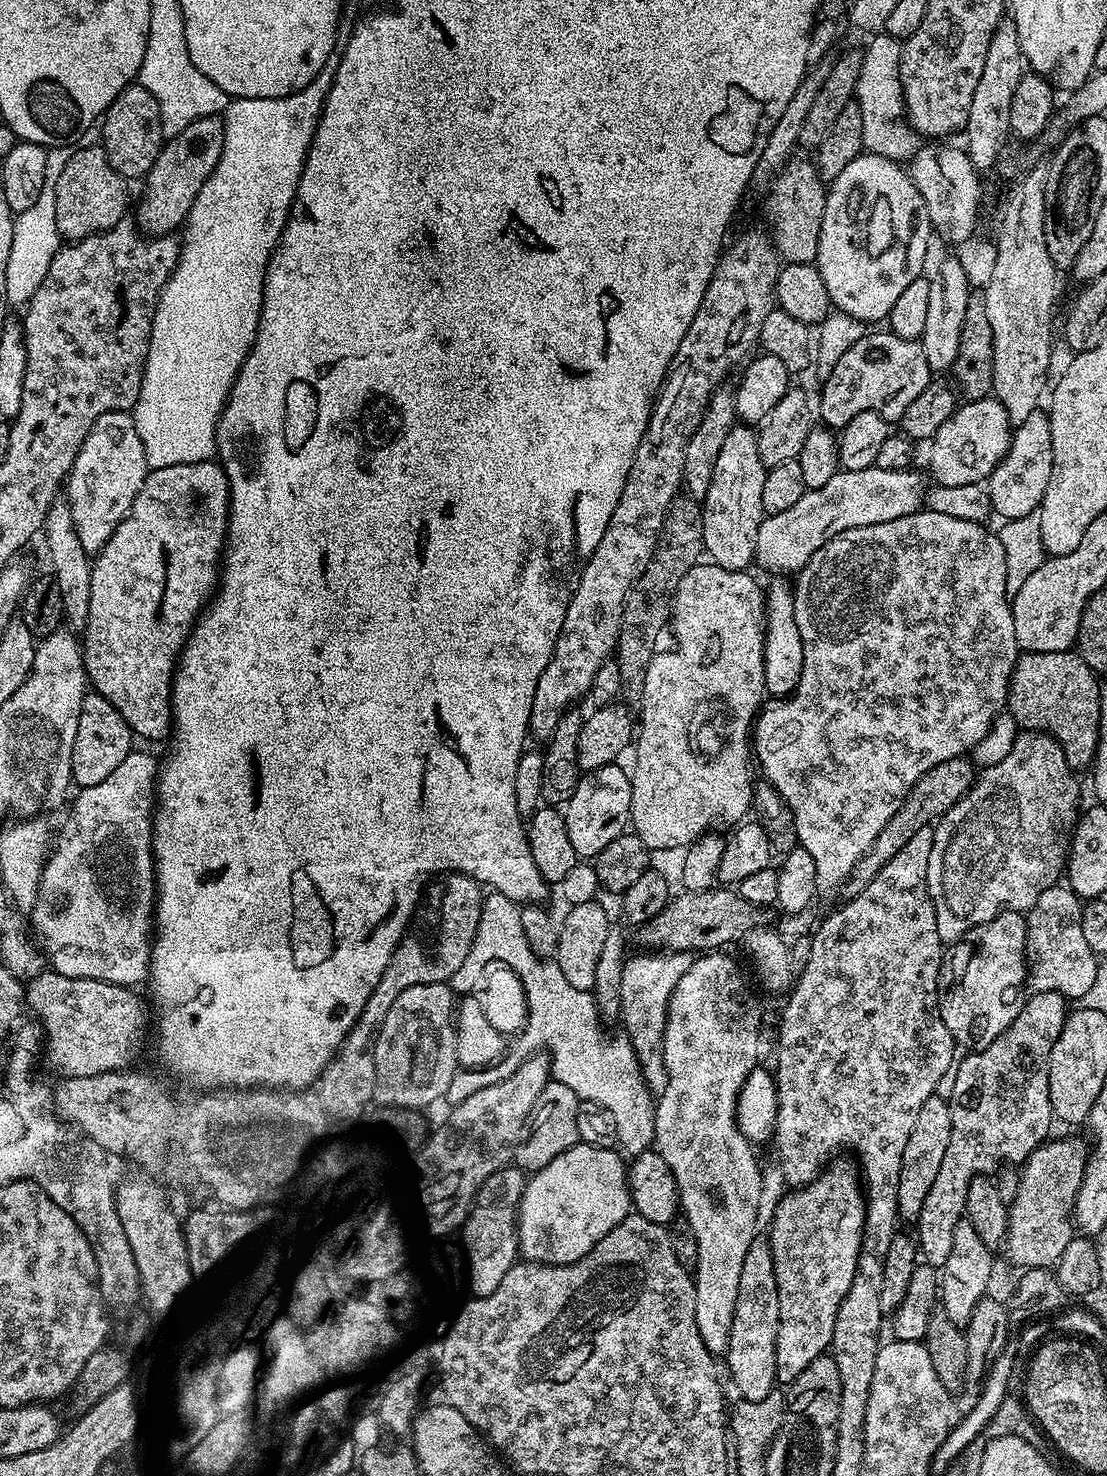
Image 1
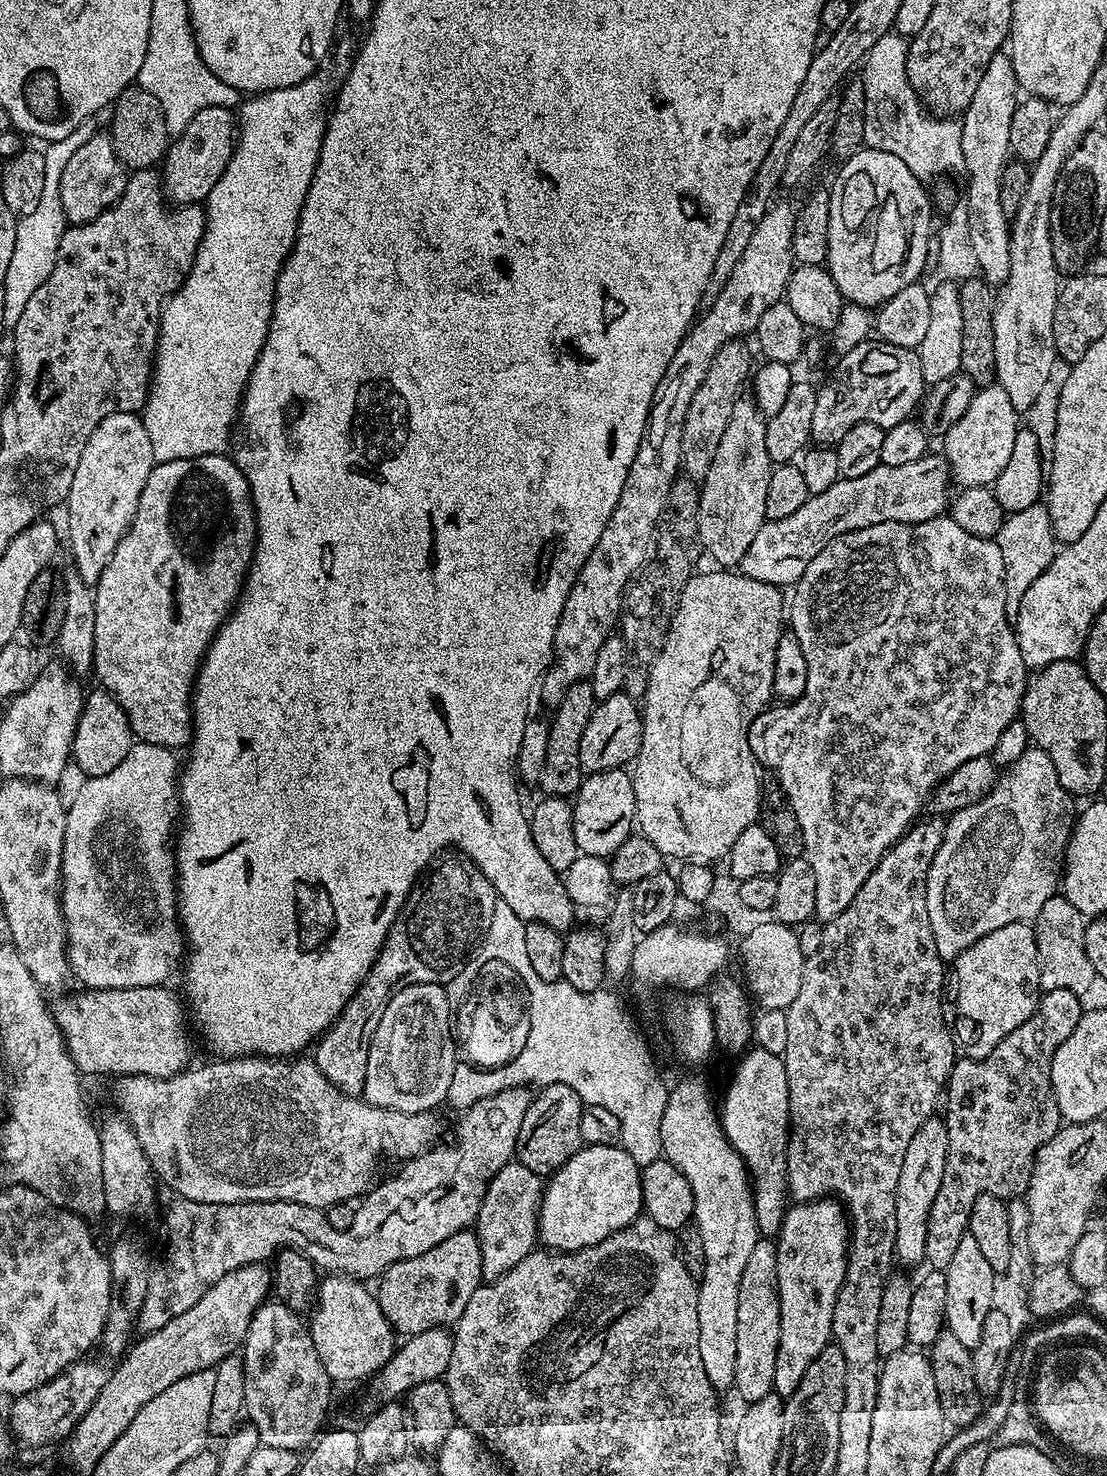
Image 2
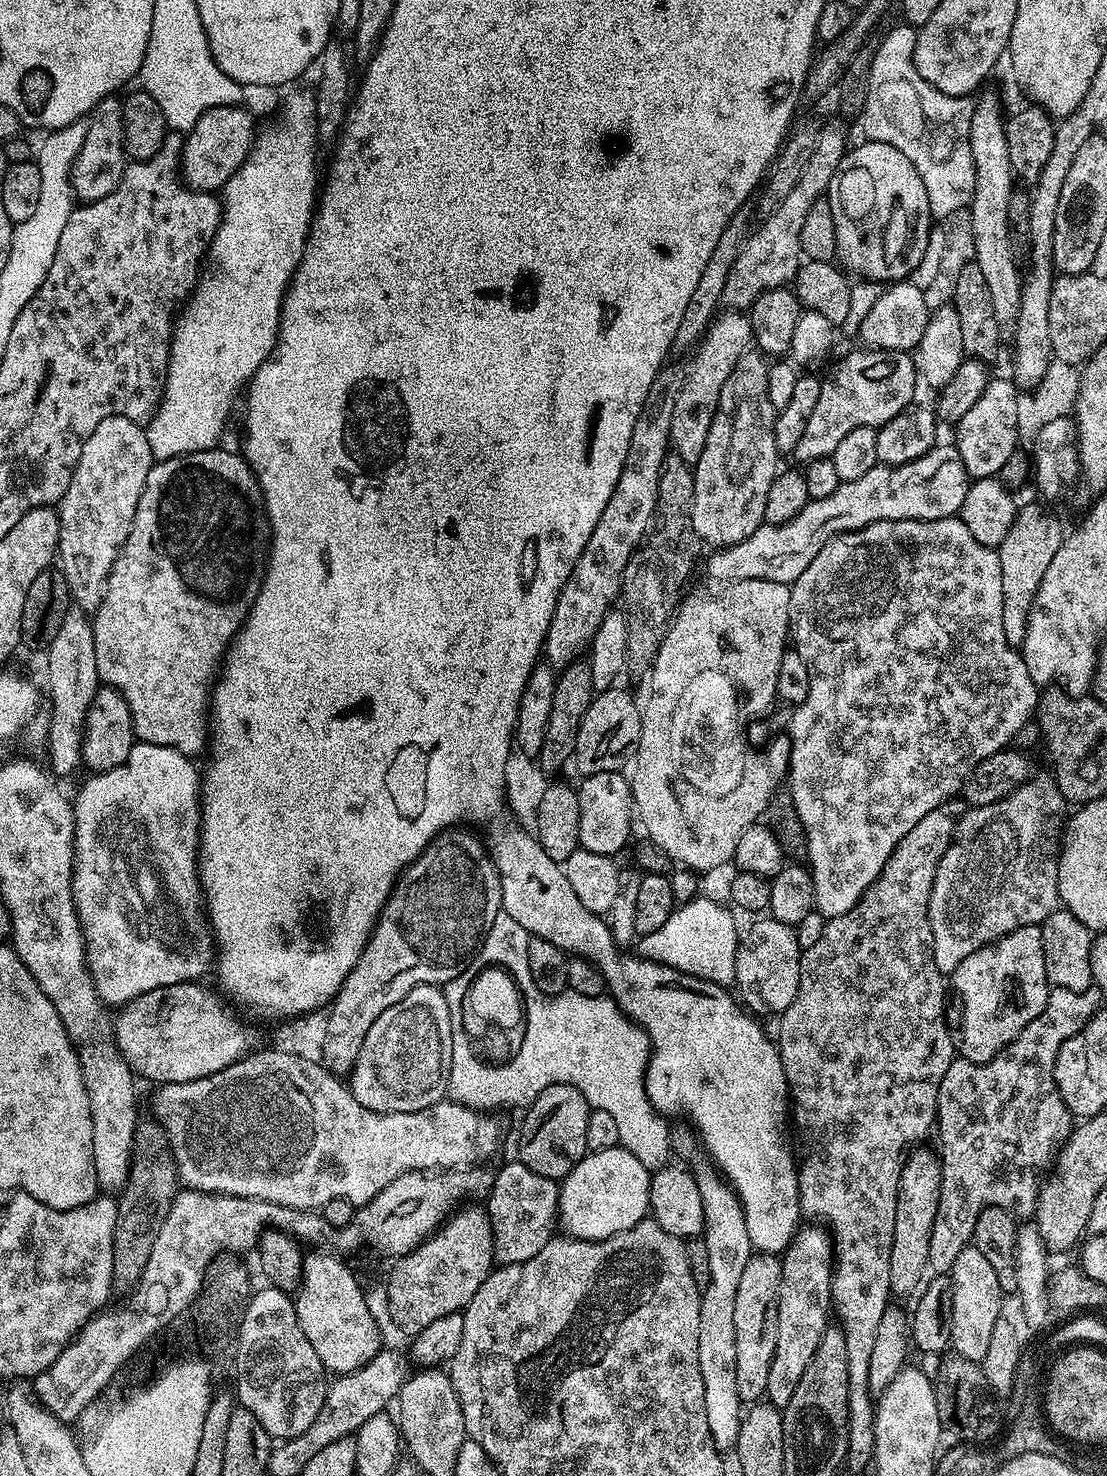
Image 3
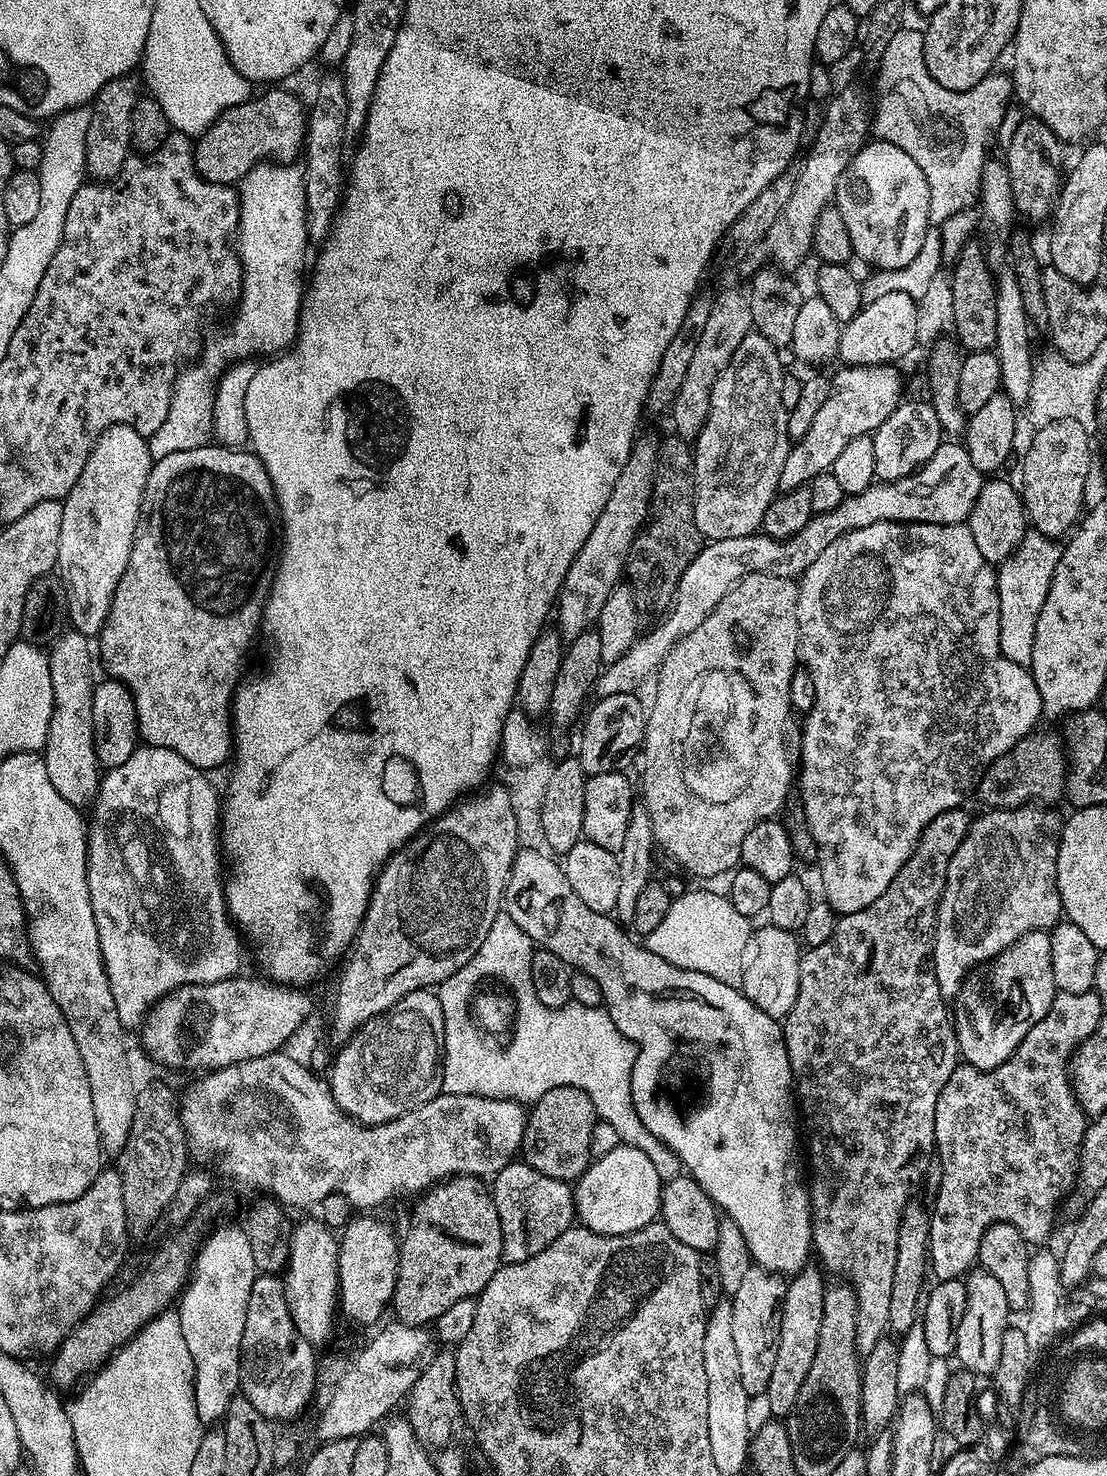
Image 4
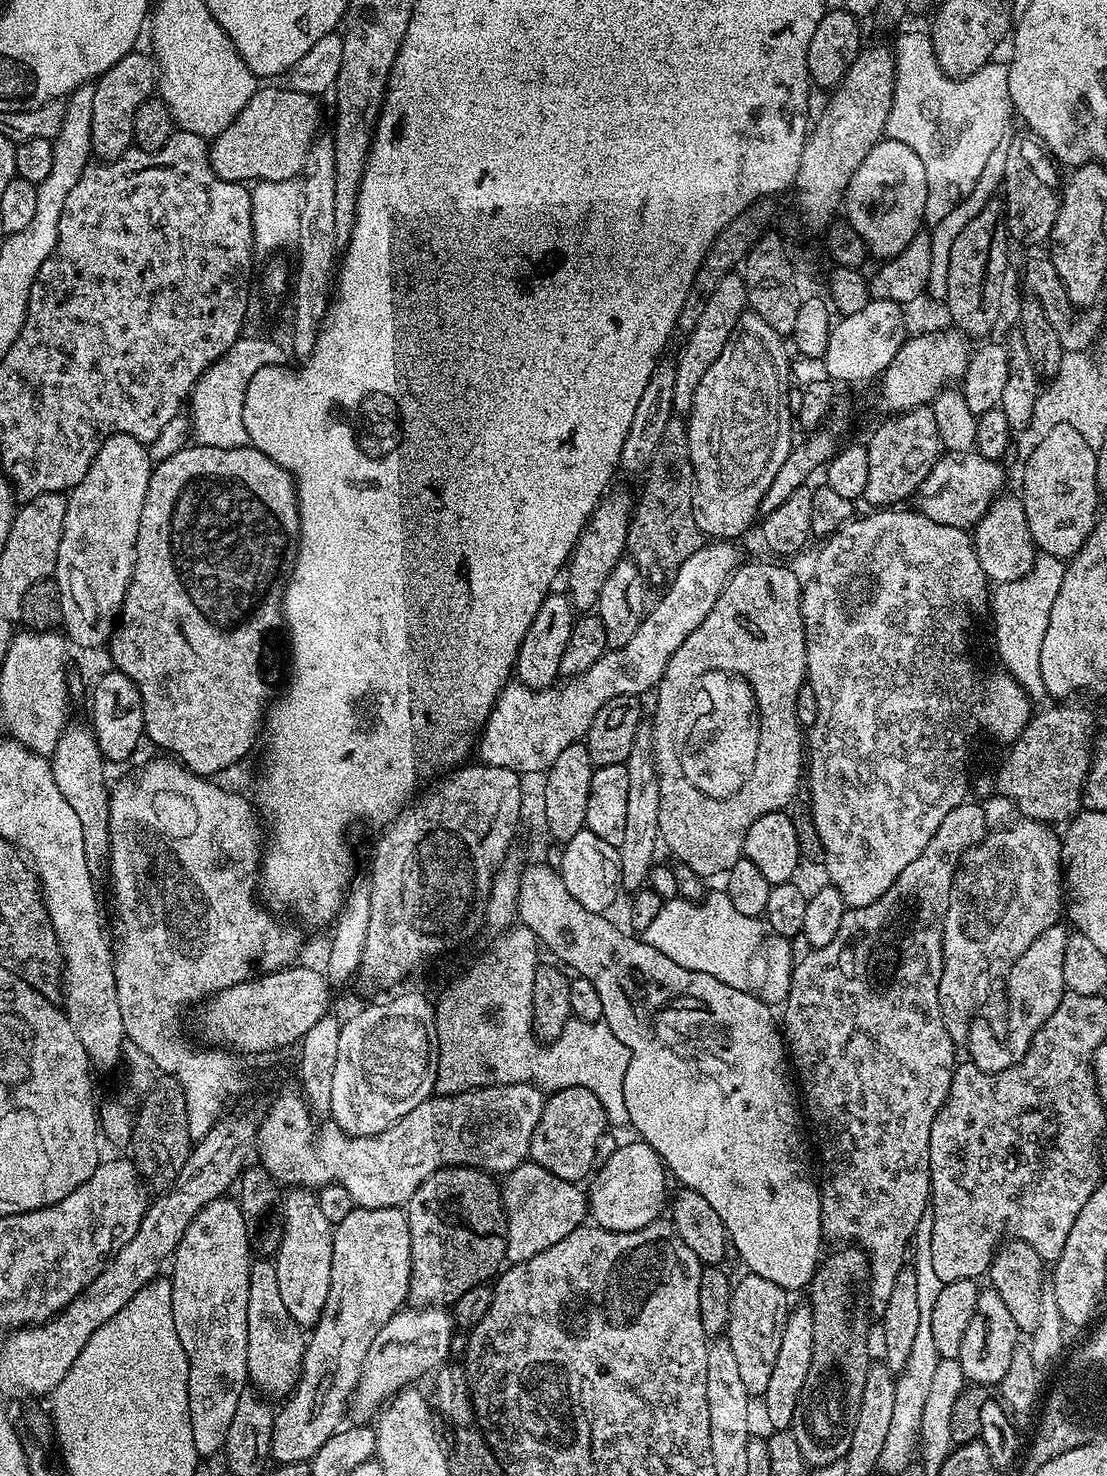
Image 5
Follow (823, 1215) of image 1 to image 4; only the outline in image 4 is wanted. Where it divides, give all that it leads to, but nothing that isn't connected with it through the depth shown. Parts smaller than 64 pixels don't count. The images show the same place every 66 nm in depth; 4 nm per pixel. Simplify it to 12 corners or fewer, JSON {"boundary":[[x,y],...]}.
{"boundary":[[805,1266],[787,1281],[766,1401],[787,1417],[822,1330],[826,1279]]}

